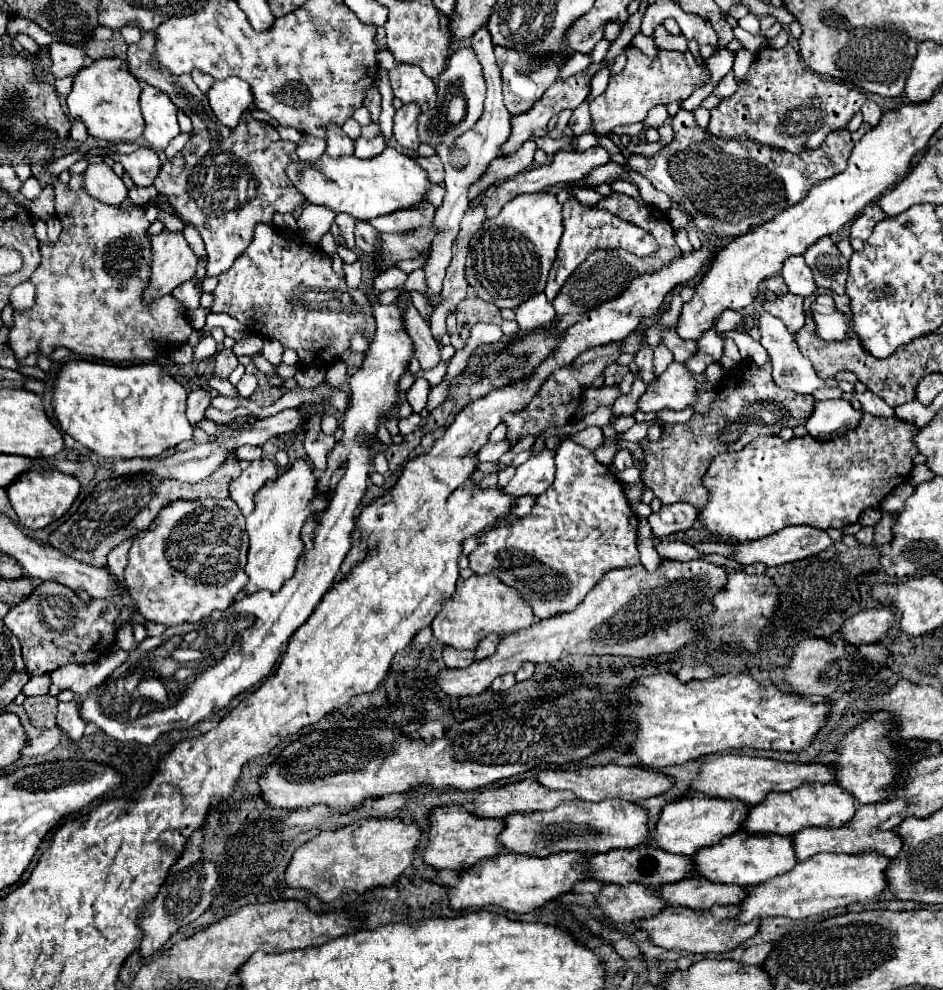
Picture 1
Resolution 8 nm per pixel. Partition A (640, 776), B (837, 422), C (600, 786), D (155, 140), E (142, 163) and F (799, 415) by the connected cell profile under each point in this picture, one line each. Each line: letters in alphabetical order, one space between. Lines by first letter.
A C
B
D
E
F

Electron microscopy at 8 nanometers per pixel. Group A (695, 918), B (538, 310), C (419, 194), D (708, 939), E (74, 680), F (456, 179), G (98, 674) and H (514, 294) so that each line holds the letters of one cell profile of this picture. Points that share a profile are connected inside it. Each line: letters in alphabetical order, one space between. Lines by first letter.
A D
B
C
E G
F
H

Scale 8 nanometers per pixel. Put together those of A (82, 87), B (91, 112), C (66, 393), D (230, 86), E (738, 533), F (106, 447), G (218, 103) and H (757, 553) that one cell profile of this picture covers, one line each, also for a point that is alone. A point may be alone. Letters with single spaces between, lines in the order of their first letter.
A B
C F
D G
E
H

